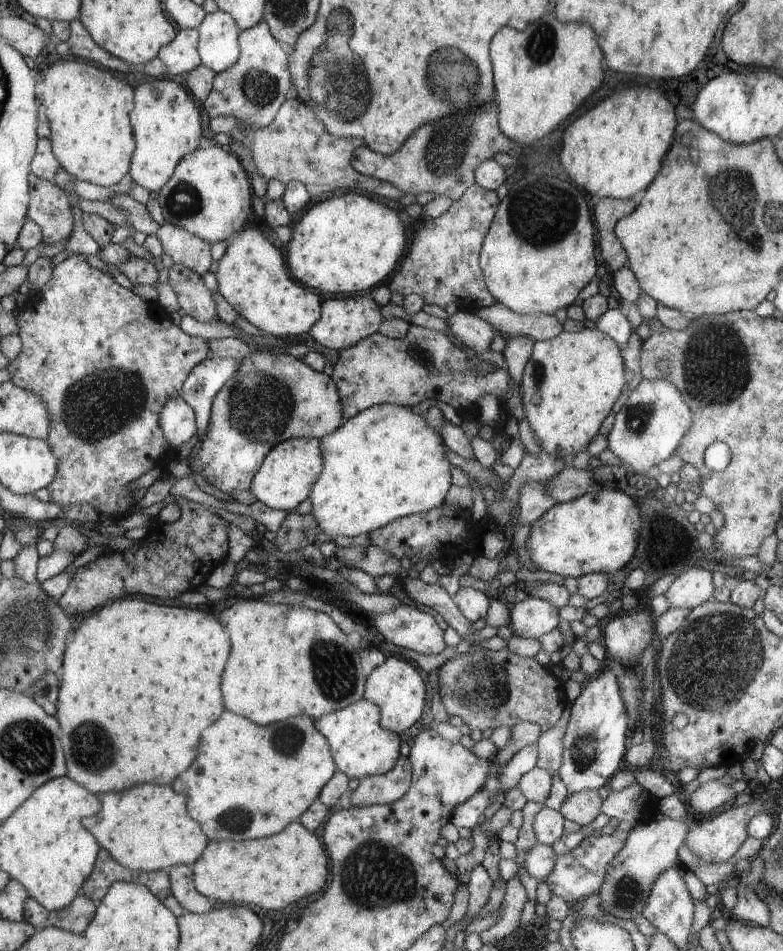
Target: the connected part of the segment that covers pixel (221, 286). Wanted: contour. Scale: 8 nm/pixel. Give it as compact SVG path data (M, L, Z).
M250 224L244 230L232 237L224 256L219 260L217 276L217 291L224 296L239 316L246 318L264 333L276 335L279 338L302 338L310 332L312 325L320 320L320 298L310 288L304 288L295 278L292 278L287 262L280 250L276 250L262 234L257 225Z

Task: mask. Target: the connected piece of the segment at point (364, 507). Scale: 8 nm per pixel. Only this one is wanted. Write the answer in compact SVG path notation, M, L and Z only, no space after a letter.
M384 403L371 406L362 413L356 414L355 417L346 419L343 425L338 430L335 430L332 434L321 438L322 451L323 451L323 472L320 473L318 480L315 482L311 490L310 500L312 501L311 512L314 515L316 524L320 525L322 530L322 538L329 540L336 536L356 536L358 534L368 534L374 532L380 527L390 524L396 519L401 519L413 514L422 514L428 512L430 509L435 509L437 506L442 505L442 502L446 502L447 494L450 492L452 486L452 464L446 456L445 442L442 442L440 433L431 428L424 416L418 416L418 413L414 414L411 407L405 407L394 403Z

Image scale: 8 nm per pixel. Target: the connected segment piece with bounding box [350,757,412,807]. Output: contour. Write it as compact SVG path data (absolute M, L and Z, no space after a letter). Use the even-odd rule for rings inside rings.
M400 757L396 766L386 774L361 779L358 787L352 791L350 804L352 807L392 804L410 790L411 781L411 759Z

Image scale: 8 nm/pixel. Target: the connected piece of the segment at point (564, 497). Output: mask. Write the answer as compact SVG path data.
M567 466L549 480L548 490L557 503L565 503L580 498L596 483L593 471Z

